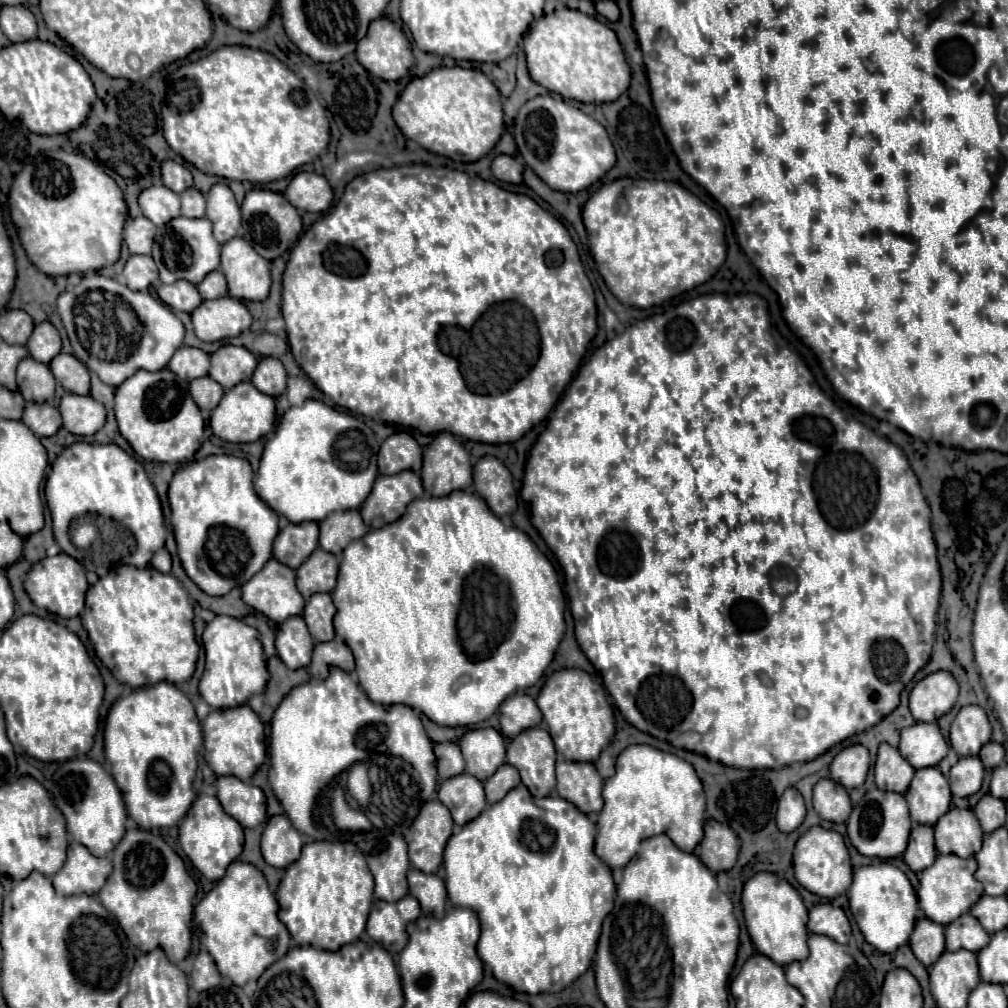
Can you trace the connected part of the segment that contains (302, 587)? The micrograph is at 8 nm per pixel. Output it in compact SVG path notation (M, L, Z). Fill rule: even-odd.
M322 548L314 550L310 558L296 570L296 584L304 600L318 592L332 592L338 576L338 558Z

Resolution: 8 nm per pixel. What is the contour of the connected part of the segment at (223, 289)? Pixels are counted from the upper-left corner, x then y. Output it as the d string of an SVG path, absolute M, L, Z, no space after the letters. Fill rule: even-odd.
M220 270L210 272L200 284L198 284L198 292L202 294L204 300L216 300L228 294L228 286L226 286L226 278Z

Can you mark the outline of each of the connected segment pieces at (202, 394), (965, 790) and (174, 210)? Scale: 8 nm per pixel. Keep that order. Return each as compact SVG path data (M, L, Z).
M206 376L206 378L196 378L194 382L190 382L190 394L200 410L210 412L222 400L224 390L222 390L222 386L218 386L218 382L214 382L210 376Z
M974 756L960 758L958 764L950 768L950 774L948 774L952 794L960 798L976 794L982 786L982 778L984 778L984 766L980 758L974 758Z
M152 186L150 190L144 190L138 202L144 216L156 226L164 226L180 216L180 196L172 190L166 190L166 186Z

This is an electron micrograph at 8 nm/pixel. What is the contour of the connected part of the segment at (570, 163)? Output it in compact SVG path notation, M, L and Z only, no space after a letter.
M536 96L520 108L514 120L514 138L524 162L558 192L580 192L616 164L606 128L582 110L552 96Z

